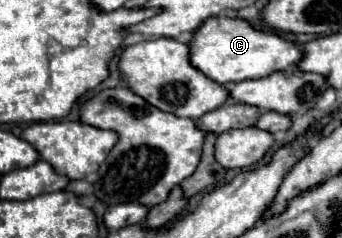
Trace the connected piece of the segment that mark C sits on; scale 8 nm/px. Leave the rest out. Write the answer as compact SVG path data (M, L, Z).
M208 18L190 42L190 62L208 78L220 84L240 82L248 78L262 78L276 70L286 70L304 58L298 42L284 40L282 36L254 28L244 18Z

